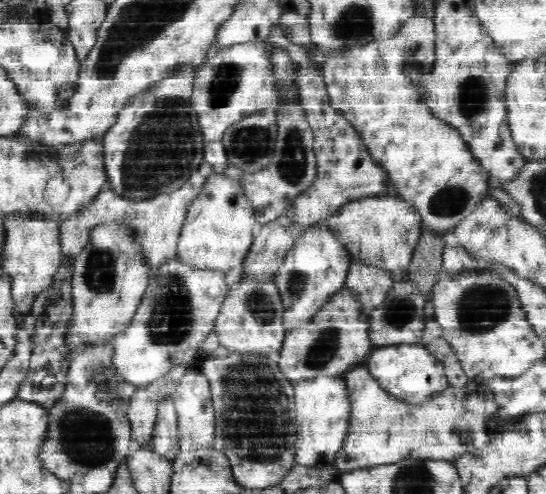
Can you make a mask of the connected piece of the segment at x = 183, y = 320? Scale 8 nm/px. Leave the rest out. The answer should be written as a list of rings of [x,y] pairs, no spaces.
[[[177,257],[152,268],[148,280],[131,323],[111,340],[115,373],[137,387],[157,381],[171,367],[191,361],[197,355],[201,341],[214,332],[228,290],[224,271],[195,269]]]

